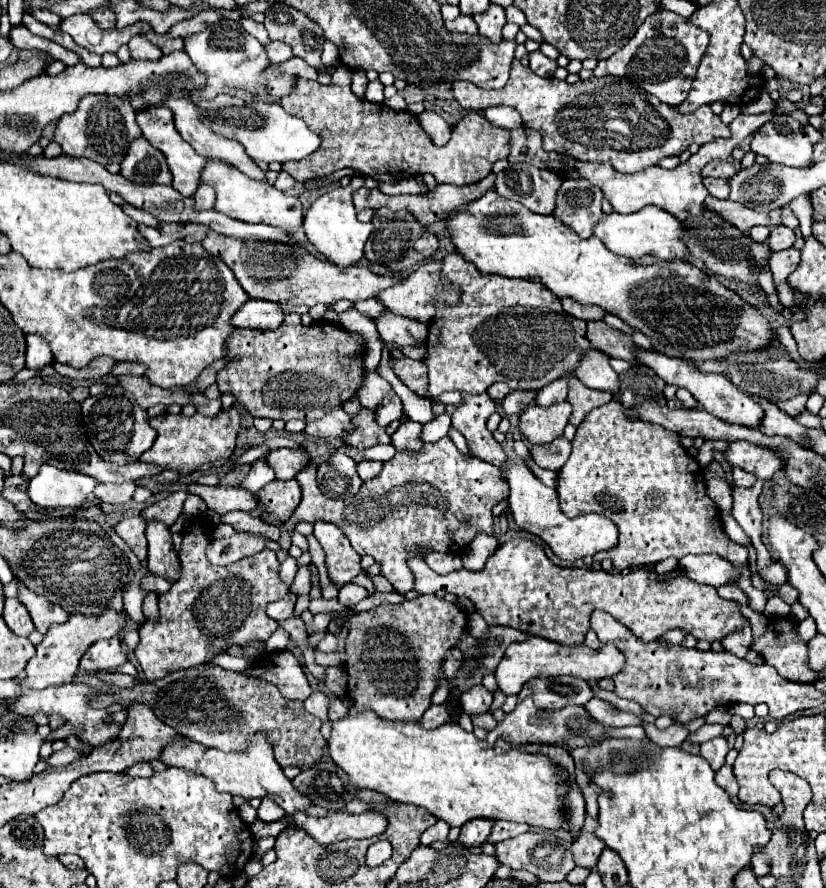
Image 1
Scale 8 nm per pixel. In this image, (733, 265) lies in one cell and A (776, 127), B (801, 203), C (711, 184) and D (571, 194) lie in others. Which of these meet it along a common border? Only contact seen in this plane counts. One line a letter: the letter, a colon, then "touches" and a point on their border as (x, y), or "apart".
A: touches (764, 123)
B: apart
C: touches (704, 186)
D: touches (588, 182)

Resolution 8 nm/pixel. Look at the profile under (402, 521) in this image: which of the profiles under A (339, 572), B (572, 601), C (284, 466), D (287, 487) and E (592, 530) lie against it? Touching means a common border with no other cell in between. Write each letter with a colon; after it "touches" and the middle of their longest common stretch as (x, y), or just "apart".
A: touches (342, 532)
B: touches (411, 568)
C: touches (301, 469)
D: touches (299, 500)
E: touches (508, 485)

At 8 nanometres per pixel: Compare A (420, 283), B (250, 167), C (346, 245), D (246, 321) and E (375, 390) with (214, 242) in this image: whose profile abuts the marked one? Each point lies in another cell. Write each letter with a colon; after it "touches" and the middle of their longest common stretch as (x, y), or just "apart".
A: touches (391, 287)
B: apart
C: touches (337, 267)
D: touches (265, 300)
E: apart

